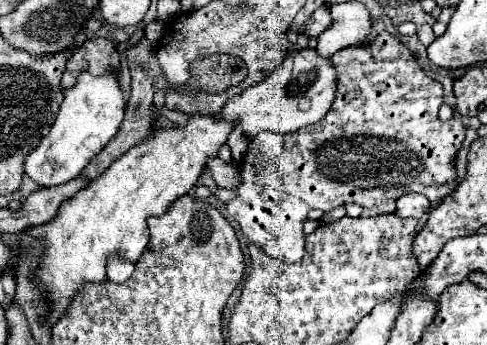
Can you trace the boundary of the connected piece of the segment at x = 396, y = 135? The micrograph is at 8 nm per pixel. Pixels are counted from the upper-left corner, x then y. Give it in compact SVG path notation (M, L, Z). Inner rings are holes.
M387 32L379 34L377 40L371 40L369 46L351 46L351 48L345 48L345 50L339 50L337 54L333 54L333 62L335 62L335 68L337 68L337 98L329 110L329 114L317 122L315 126L307 126L307 128L301 128L299 132L293 132L293 134L275 134L275 132L259 132L251 144L247 146L247 152L243 156L243 162L241 162L241 186L235 190L237 192L237 198L233 198L227 202L227 214L239 224L243 236L257 244L259 248L263 248L269 256L275 256L283 262L299 262L305 254L305 234L303 234L303 222L307 220L307 212L311 208L319 208L323 212L329 212L337 206L343 206L343 204L359 204L359 206L375 206L375 204L381 204L381 202L387 202L387 200L397 200L399 196L407 194L407 192L419 192L419 194L425 194L431 202L439 202L447 196L451 196L455 190L457 190L457 168L455 168L455 154L459 152L461 144L463 144L463 138L465 138L465 130L467 126L461 122L461 120L449 120L449 122L441 122L439 120L439 108L443 104L443 86L429 78L425 74L425 70L419 66L419 62L415 60L415 56L411 54L411 50L397 38L397 36L391 36Z

